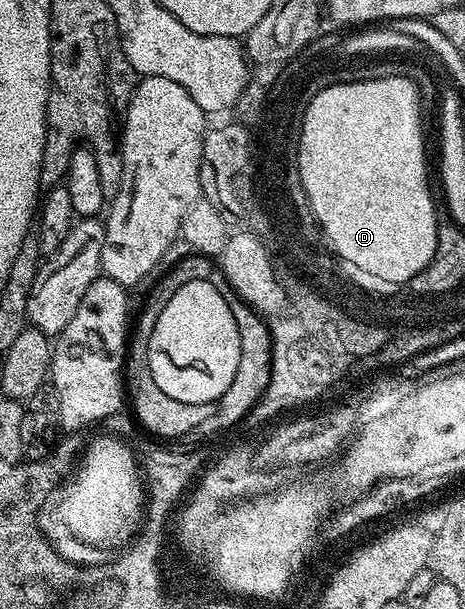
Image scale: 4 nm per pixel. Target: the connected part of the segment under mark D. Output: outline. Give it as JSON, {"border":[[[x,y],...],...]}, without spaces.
{"border":[[[382,78],[369,81],[338,82],[328,86],[318,95],[314,95],[310,107],[306,107],[306,115],[300,132],[300,148],[295,155],[296,167],[299,169],[301,187],[308,198],[308,205],[317,217],[318,223],[326,226],[326,235],[334,247],[340,248],[343,256],[349,257],[350,263],[364,268],[367,274],[379,274],[388,281],[402,281],[406,286],[430,263],[436,250],[436,218],[438,208],[432,202],[432,193],[428,190],[428,165],[424,162],[426,148],[424,145],[425,131],[419,111],[419,91],[414,81],[408,78]]]}

